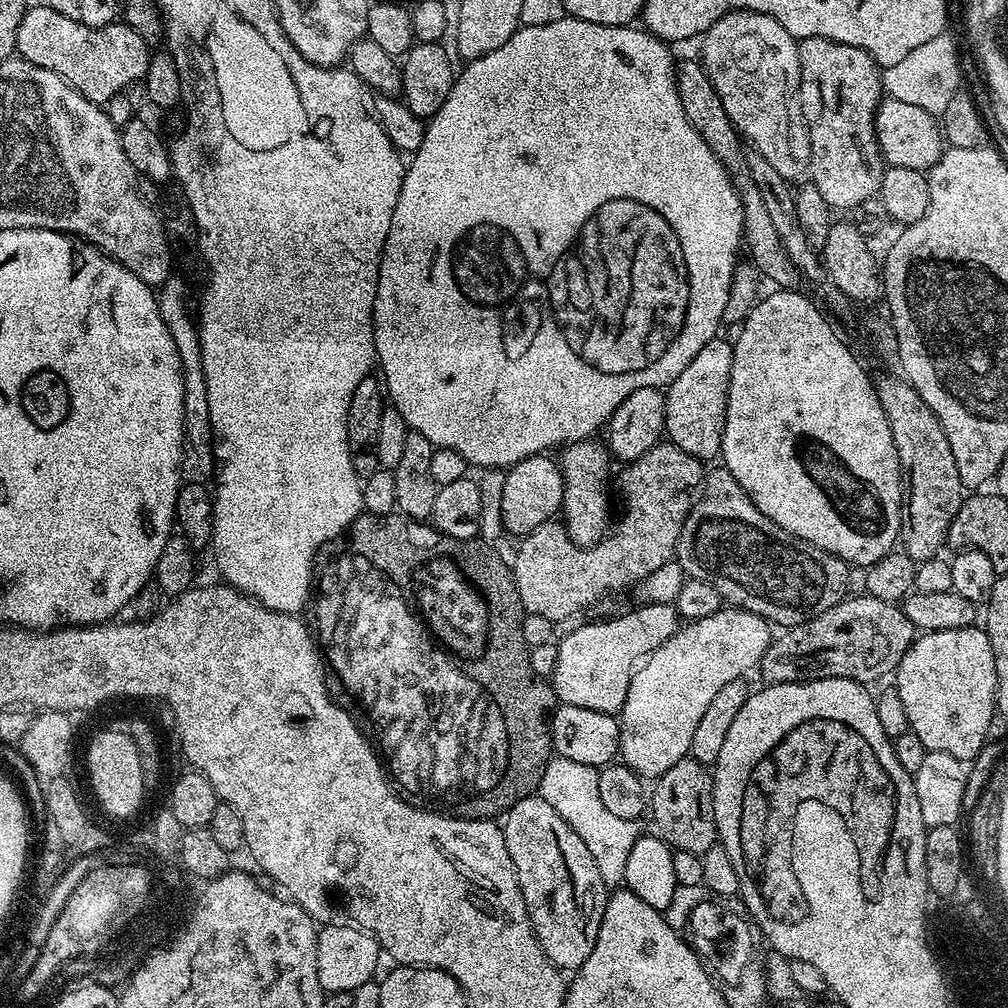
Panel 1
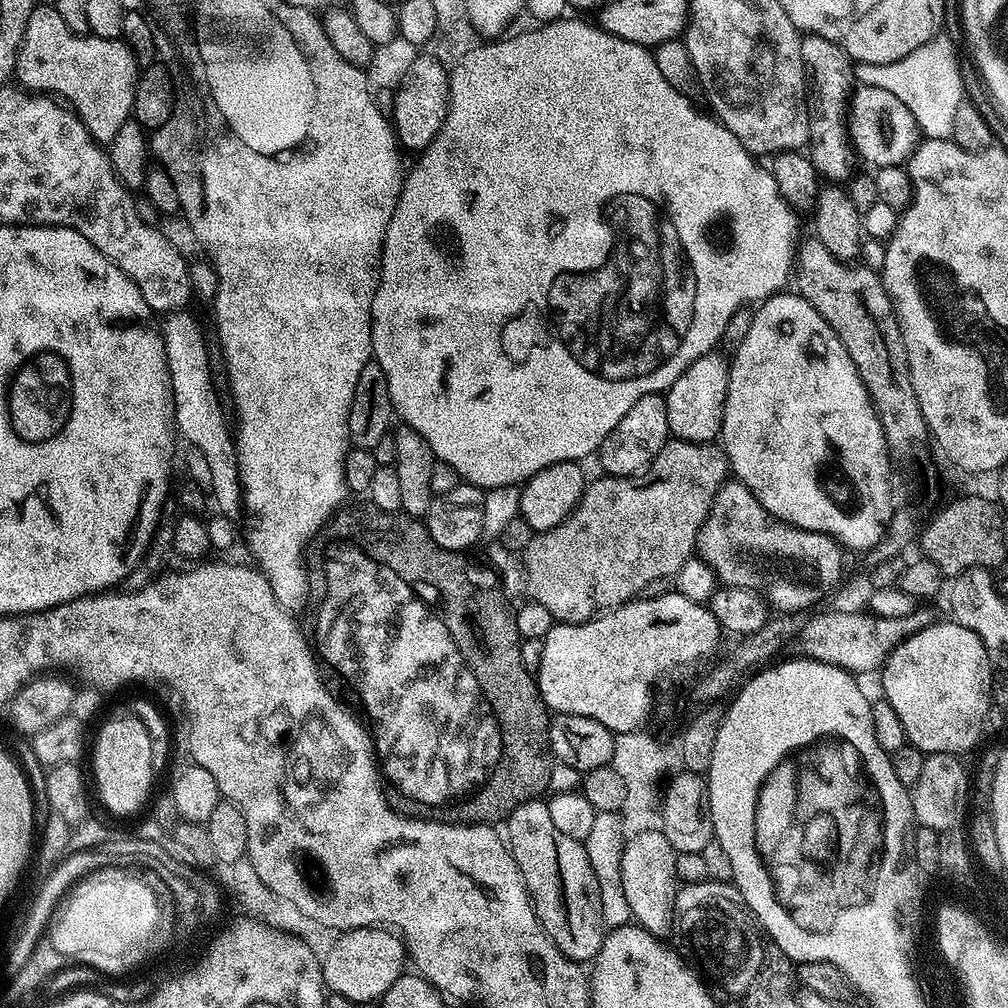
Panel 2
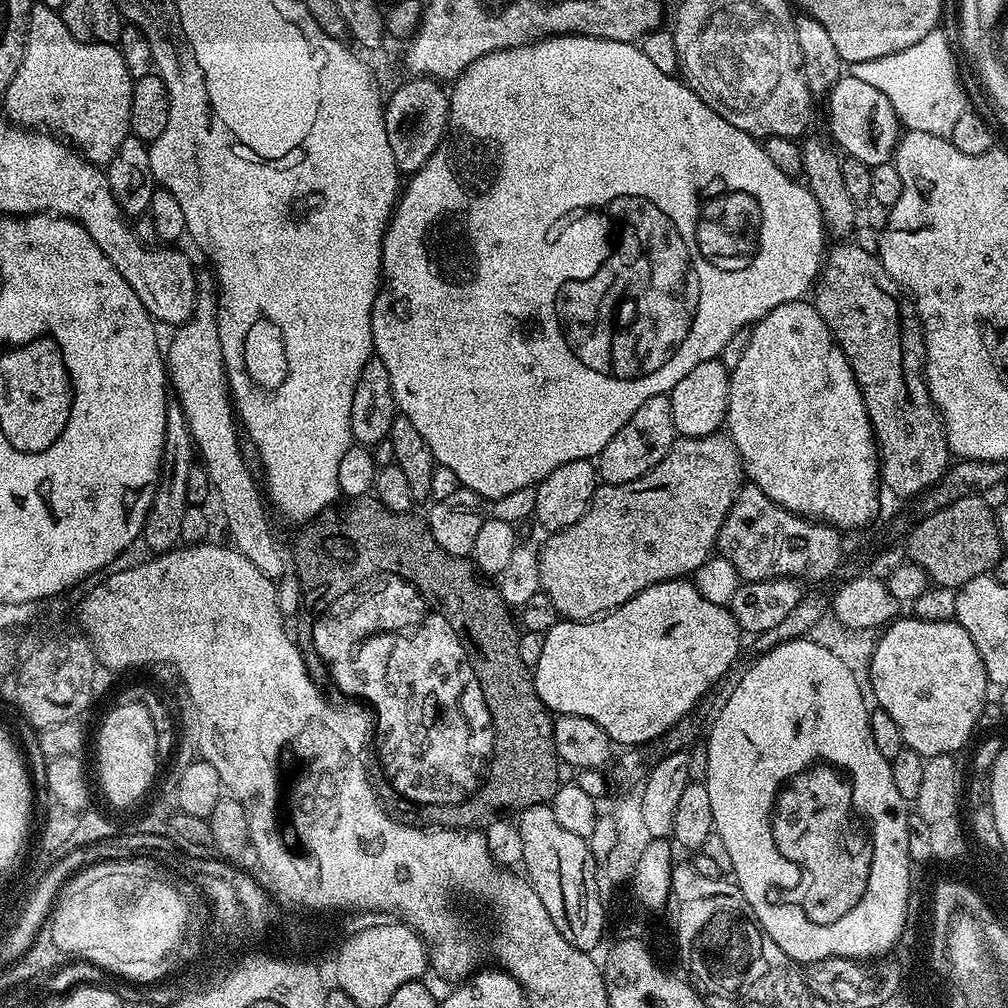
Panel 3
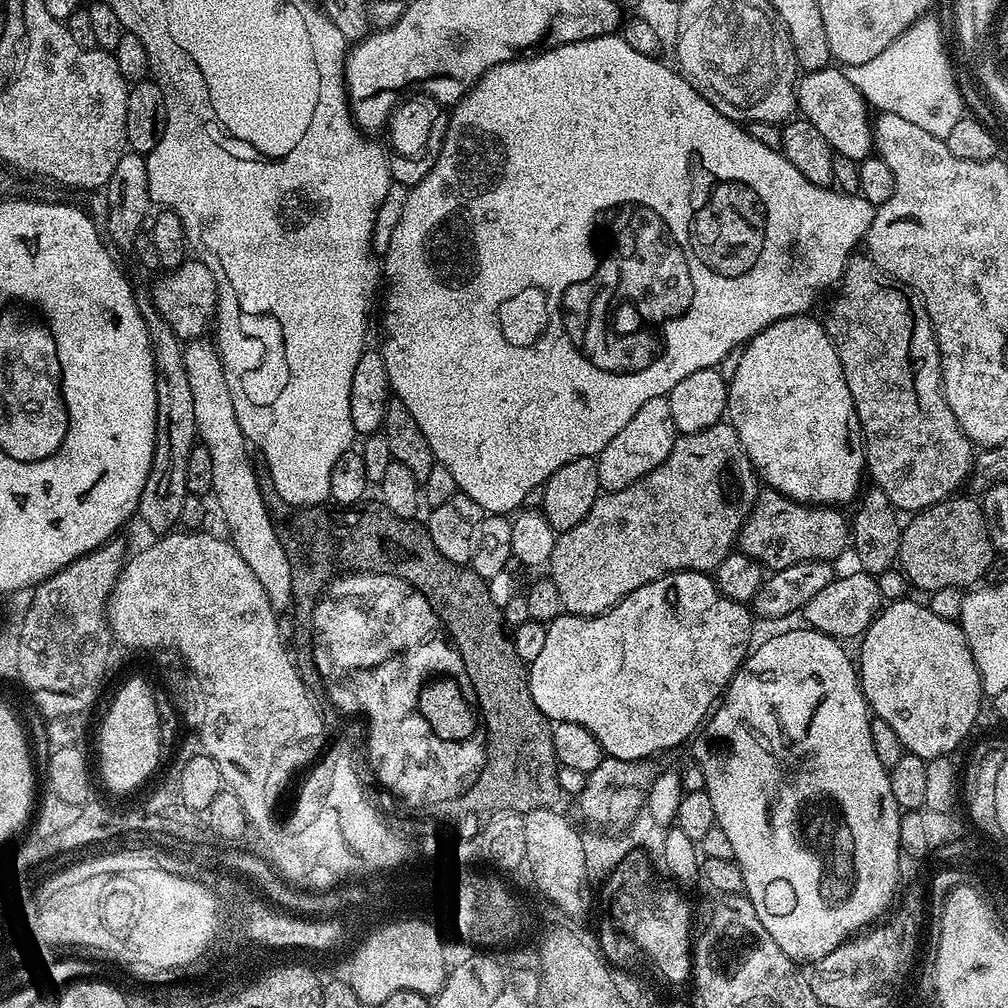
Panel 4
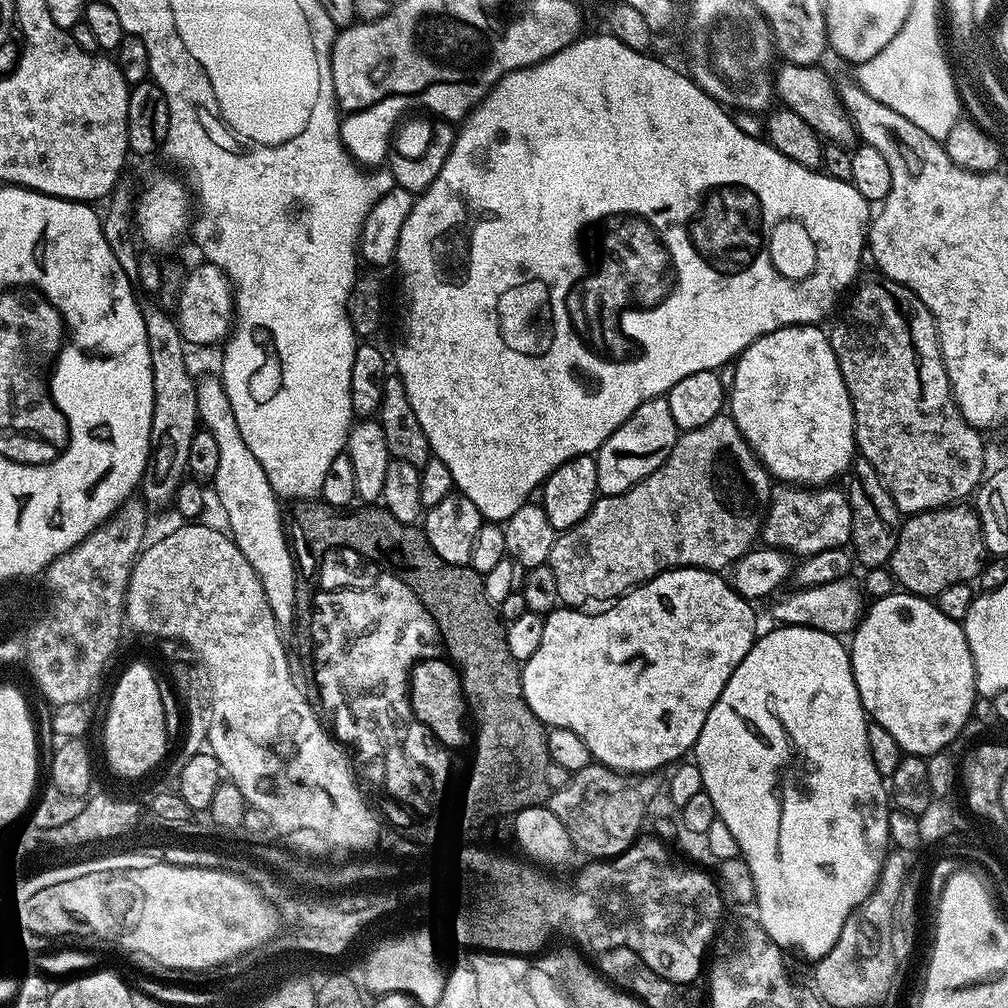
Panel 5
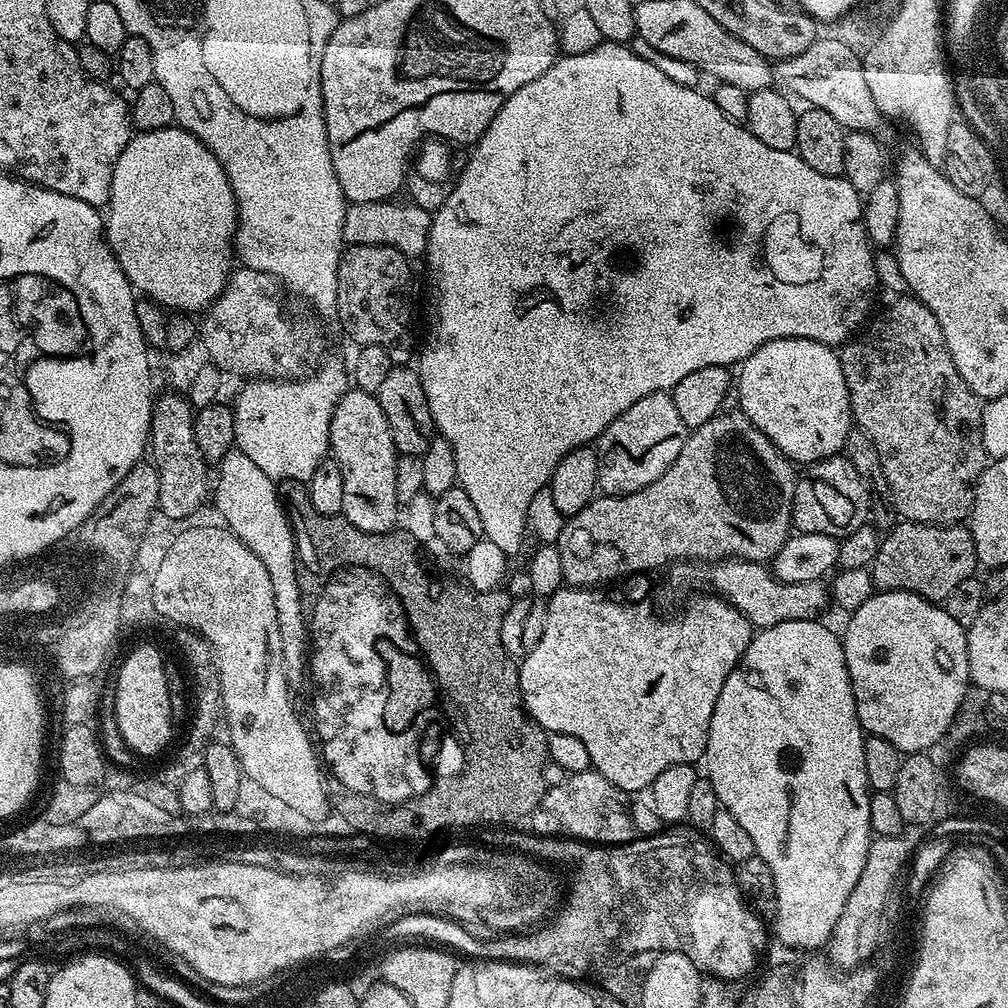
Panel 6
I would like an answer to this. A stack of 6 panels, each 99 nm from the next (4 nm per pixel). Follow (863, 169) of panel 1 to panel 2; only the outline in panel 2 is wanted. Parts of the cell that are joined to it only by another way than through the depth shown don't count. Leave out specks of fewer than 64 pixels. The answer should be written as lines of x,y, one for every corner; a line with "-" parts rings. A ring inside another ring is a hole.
805,35
800,45
808,93
806,148
810,153
813,166
825,181
844,182
854,172
852,169
854,149
848,136
848,110
850,97
854,91
854,64
838,45
821,36

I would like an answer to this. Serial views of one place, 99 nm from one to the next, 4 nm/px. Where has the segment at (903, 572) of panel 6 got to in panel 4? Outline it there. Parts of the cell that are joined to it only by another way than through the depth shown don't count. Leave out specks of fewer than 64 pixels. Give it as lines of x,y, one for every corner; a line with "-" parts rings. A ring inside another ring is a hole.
953,494
939,504
915,513
909,519
912,521
905,523
900,533
898,567
908,575
909,585
913,589
921,588
924,594
947,588
964,590
980,582
975,580
988,576
994,549
984,509
979,499
960,495

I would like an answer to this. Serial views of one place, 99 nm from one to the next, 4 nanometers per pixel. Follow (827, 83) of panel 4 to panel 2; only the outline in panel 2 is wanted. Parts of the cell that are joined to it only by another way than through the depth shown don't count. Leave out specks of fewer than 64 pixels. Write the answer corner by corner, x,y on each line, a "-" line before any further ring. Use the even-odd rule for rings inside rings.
867,86
857,87
850,97
848,136
855,155
872,164
873,169
903,165
922,140
920,127
914,122
914,114
910,114
910,110
906,110
906,106
902,106
894,94

